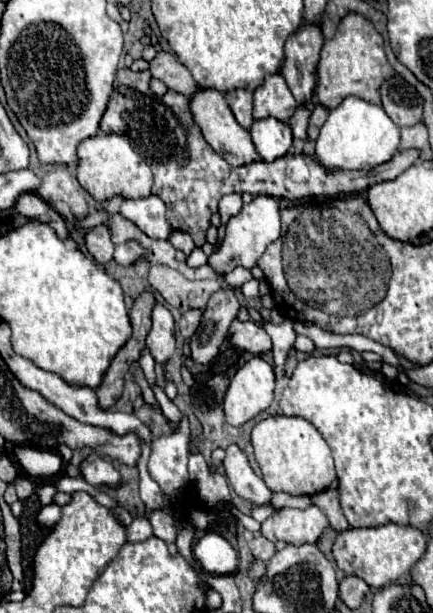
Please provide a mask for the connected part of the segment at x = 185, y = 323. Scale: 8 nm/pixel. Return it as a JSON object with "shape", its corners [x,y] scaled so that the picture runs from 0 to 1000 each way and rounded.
{"shape":[[[436,504],[436,507],[423,511],[423,517],[409,524],[413,540],[418,540],[418,546],[423,546],[427,553],[436,553],[436,550],[450,543],[450,537],[460,533],[464,514],[469,514],[469,511],[464,511],[460,504]]]}

